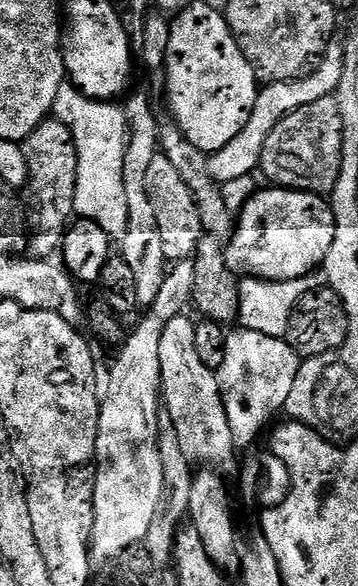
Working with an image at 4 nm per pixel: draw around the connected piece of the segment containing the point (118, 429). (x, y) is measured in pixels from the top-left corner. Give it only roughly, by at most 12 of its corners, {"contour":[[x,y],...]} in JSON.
{"contour":[[177,259],[103,388],[90,558],[143,544],[162,497],[158,345],[192,303]]}

